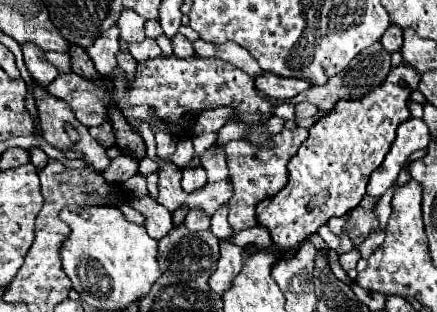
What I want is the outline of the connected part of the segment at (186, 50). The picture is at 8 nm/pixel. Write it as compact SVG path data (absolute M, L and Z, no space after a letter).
M177 34L173 40L173 52L179 56L179 58L191 58L195 52L193 52L193 44L183 36L183 34Z

